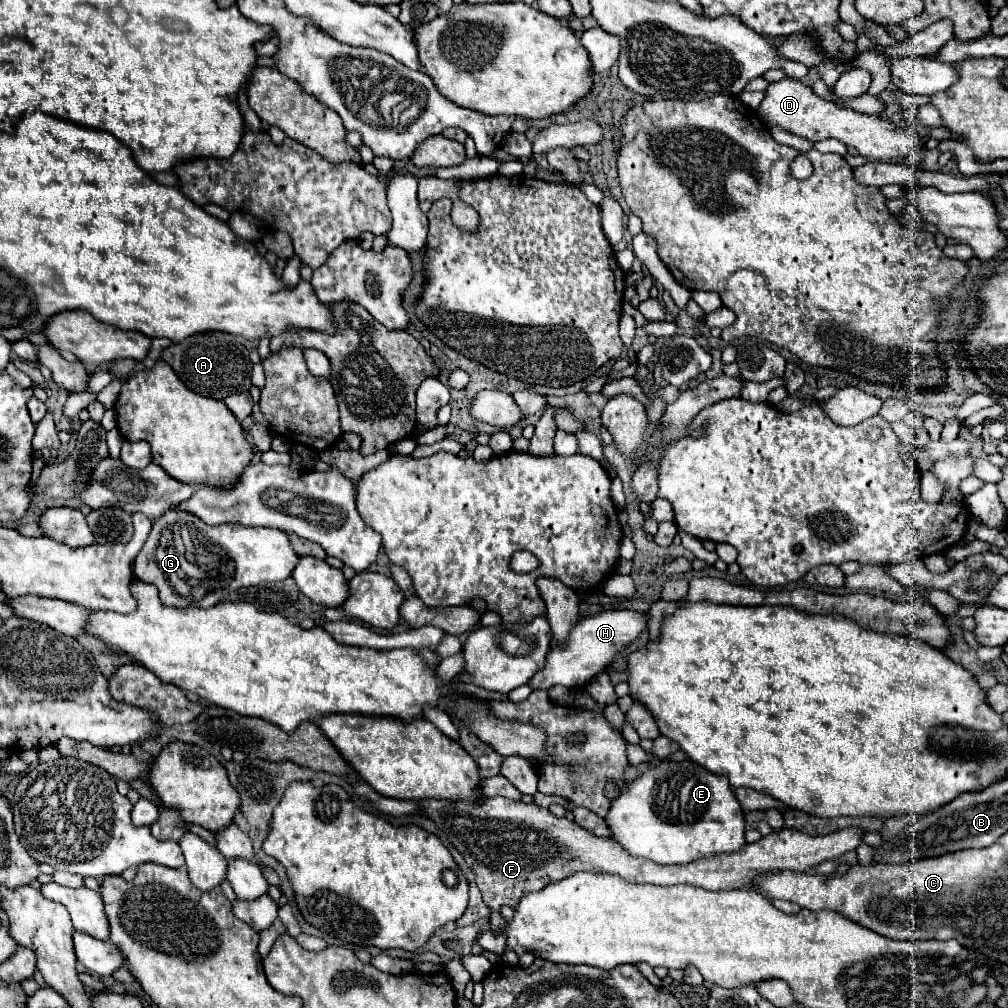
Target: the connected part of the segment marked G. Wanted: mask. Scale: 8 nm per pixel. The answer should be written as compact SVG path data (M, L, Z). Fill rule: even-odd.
M170 507L152 525L152 531L134 559L134 575L140 581L154 583L160 591L160 599L166 605L176 607L212 607L220 603L228 591L240 587L258 585L264 581L282 581L290 577L298 557L290 547L284 531L268 527L246 527L246 525L204 525L196 515Z

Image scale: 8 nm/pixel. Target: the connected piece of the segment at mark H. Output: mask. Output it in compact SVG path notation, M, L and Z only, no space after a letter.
M614 609L614 611L600 611L590 617L580 619L566 643L554 641L548 655L546 655L546 665L542 671L538 671L528 685L532 691L536 689L550 689L554 685L562 685L568 689L578 689L580 685L584 687L596 673L604 671L610 661L614 659L616 653L620 653L626 645L630 645L642 631L646 629L646 617L642 617L636 611L626 611L626 609Z

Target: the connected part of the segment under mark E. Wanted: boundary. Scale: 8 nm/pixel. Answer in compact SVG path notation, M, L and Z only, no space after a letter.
M664 759L650 767L612 801L606 827L628 853L662 865L688 863L706 855L732 853L744 845L744 811L740 809L728 777L716 777L702 765Z

